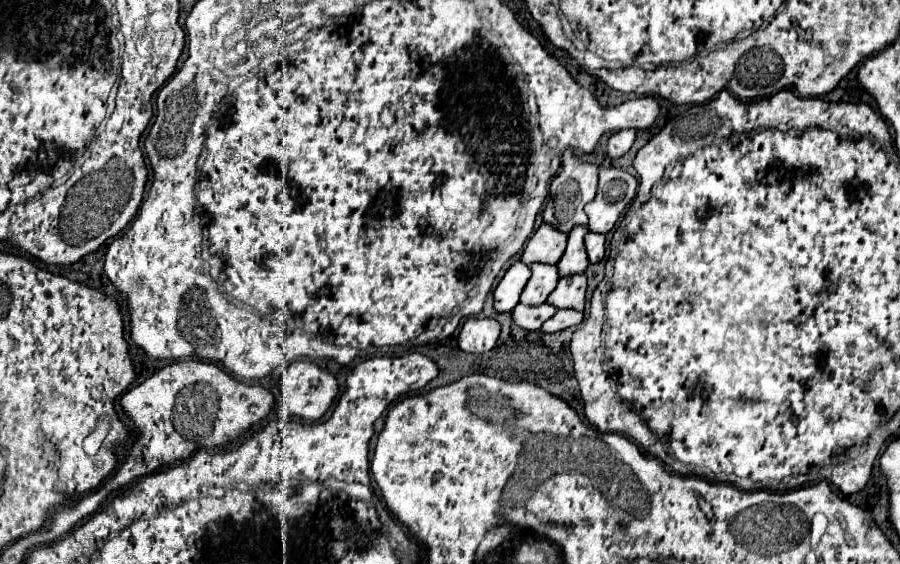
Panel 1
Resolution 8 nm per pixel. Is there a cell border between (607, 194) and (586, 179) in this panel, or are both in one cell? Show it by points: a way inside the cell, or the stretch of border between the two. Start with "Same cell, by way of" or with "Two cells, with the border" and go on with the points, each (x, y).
Two cells, with the border (588, 225), (588, 216), (585, 212), (585, 206), (589, 202), (592, 202), (595, 199), (595, 196), (597, 195), (600, 167)

